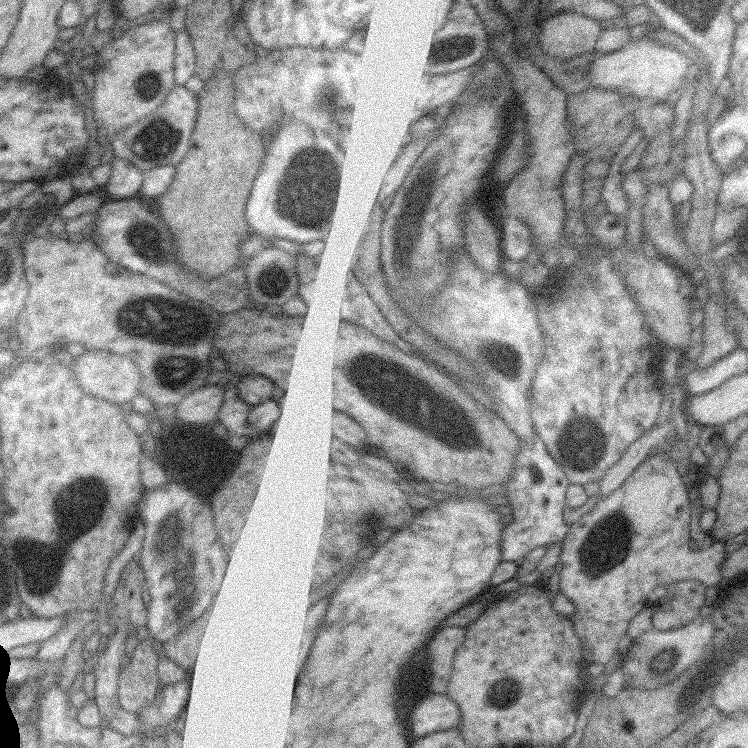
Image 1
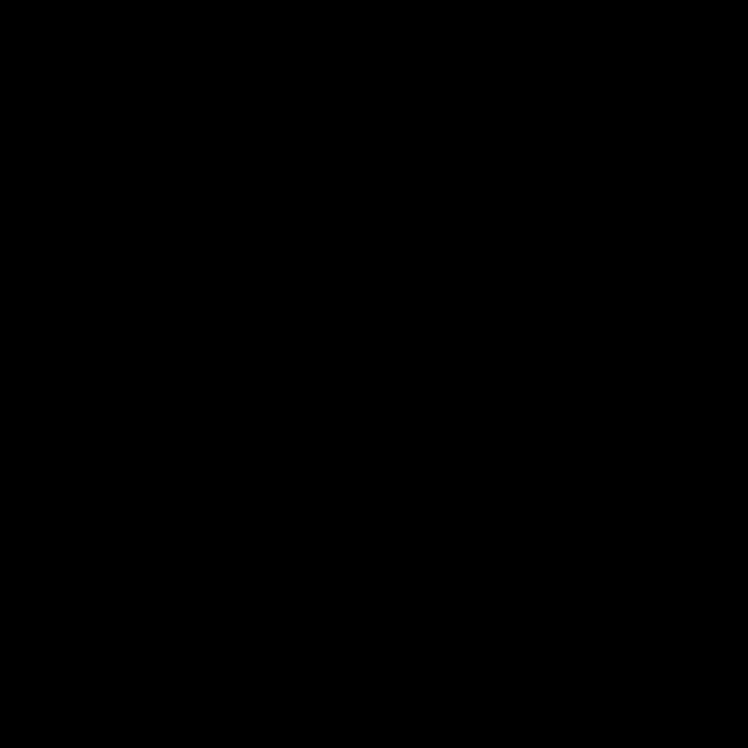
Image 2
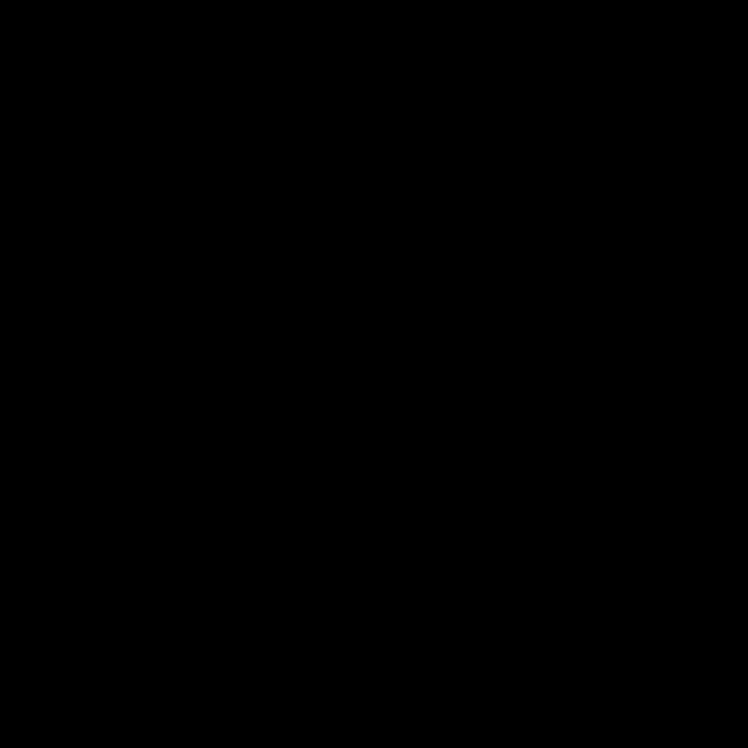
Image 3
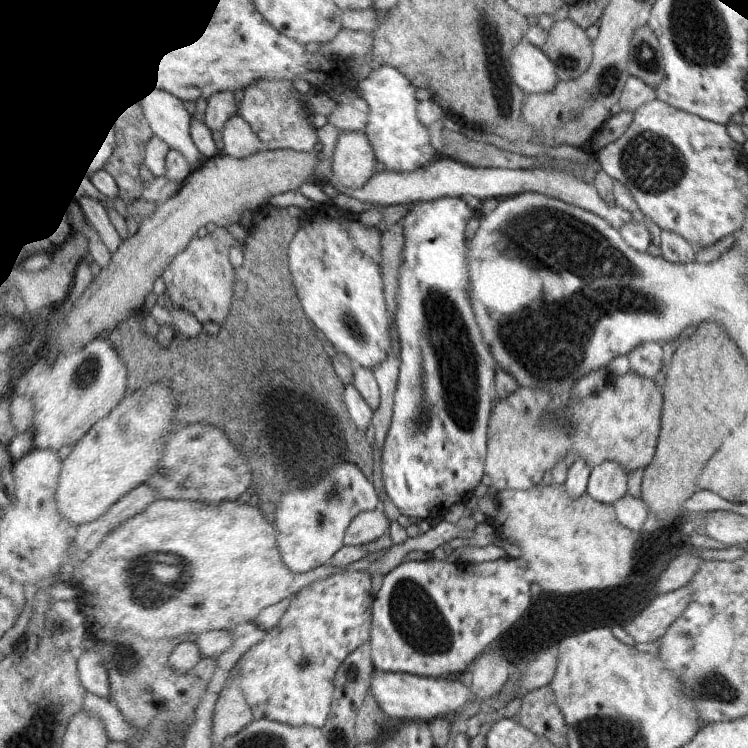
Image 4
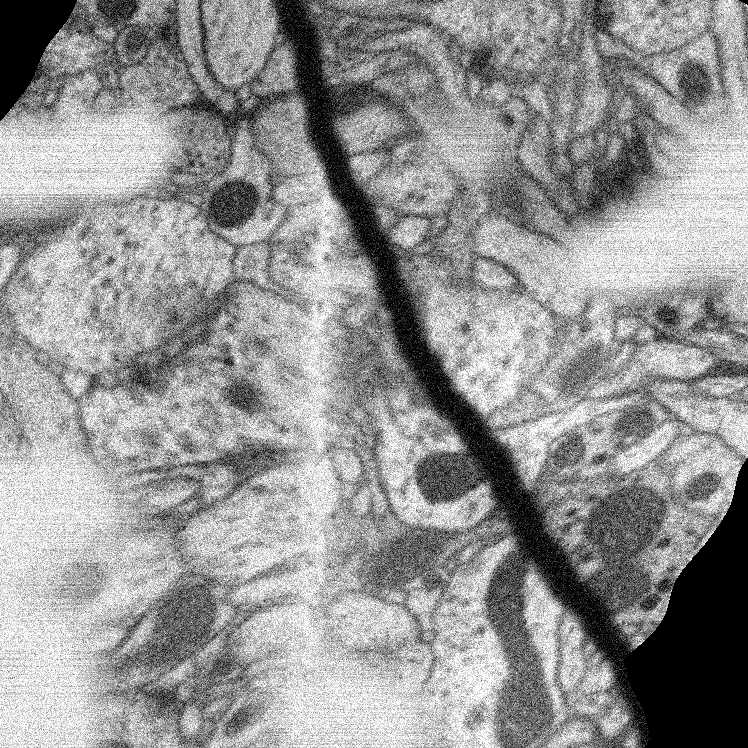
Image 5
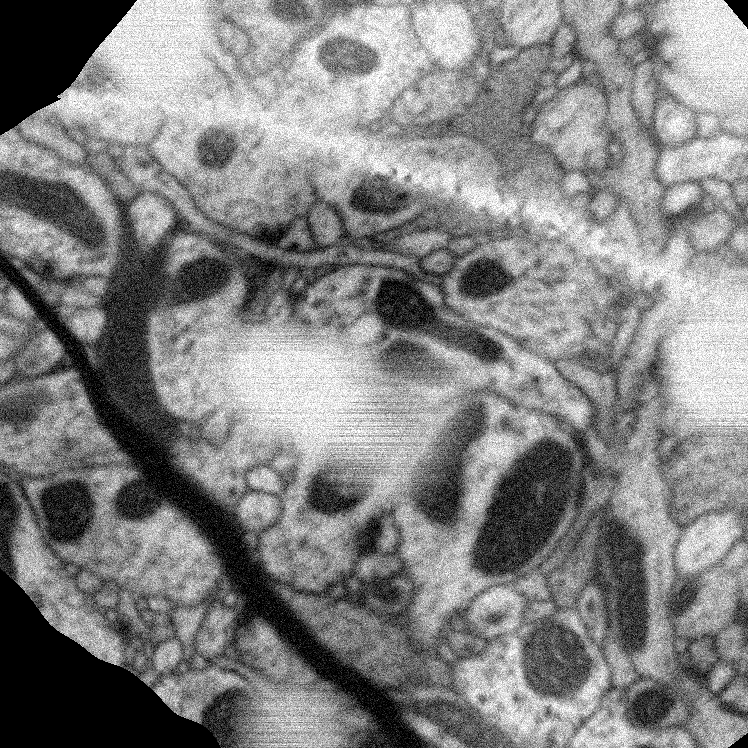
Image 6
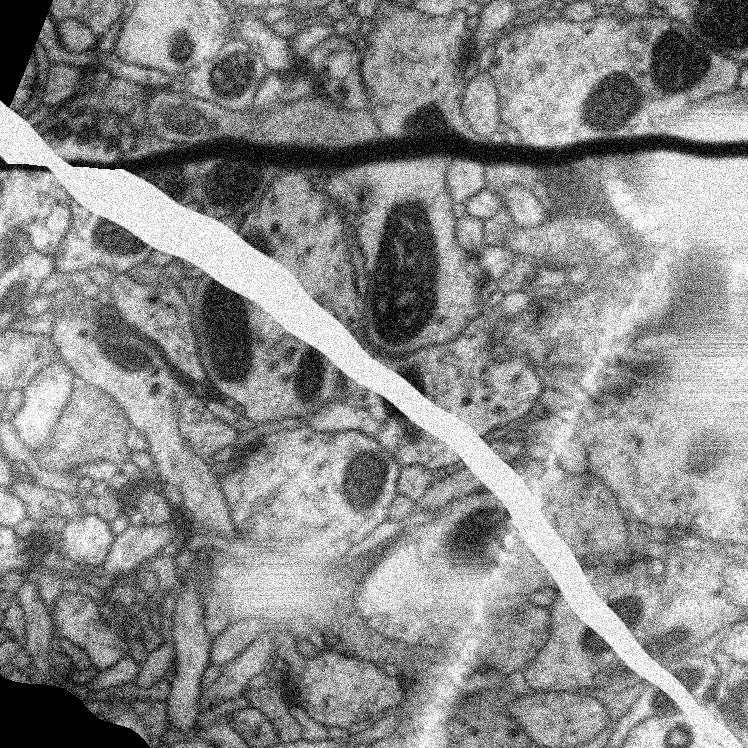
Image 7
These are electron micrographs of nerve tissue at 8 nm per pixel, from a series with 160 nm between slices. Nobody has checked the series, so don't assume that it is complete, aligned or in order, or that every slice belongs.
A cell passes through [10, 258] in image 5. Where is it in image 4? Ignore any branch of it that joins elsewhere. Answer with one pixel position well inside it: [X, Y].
[532, 71]

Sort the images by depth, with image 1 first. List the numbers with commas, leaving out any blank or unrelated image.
1, 7, 6, 4, 5

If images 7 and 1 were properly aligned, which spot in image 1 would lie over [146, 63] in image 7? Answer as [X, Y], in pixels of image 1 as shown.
[172, 50]

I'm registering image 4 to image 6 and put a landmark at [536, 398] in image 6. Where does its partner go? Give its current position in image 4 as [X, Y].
[448, 262]

